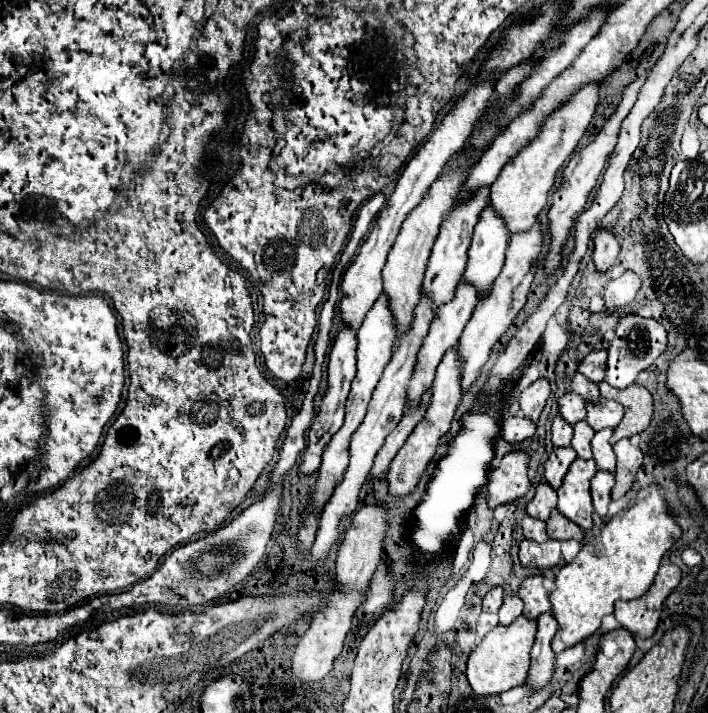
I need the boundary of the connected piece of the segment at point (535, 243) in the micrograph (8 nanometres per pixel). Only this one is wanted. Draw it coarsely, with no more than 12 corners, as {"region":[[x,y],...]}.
{"region":[[540,222],[510,238],[494,292],[456,348],[462,394],[526,304]]}

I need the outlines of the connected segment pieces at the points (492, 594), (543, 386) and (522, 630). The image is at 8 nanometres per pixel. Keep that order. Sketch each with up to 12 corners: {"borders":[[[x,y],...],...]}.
{"borders":[[[492,588],[484,600],[482,610],[498,612],[504,590]],[[536,380],[520,396],[520,410],[536,422],[548,396],[550,384]],[[536,622],[496,626],[470,652],[474,694],[522,686]]]}

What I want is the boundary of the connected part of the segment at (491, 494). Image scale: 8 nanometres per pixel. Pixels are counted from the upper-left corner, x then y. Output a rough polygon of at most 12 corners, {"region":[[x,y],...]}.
{"region":[[510,452],[488,474],[488,506],[520,500],[528,454]]}

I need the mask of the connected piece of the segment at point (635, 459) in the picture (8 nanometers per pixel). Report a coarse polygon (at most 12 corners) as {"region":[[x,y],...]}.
{"region":[[628,438],[614,444],[618,464],[610,492],[618,500],[630,490],[642,464]]}

